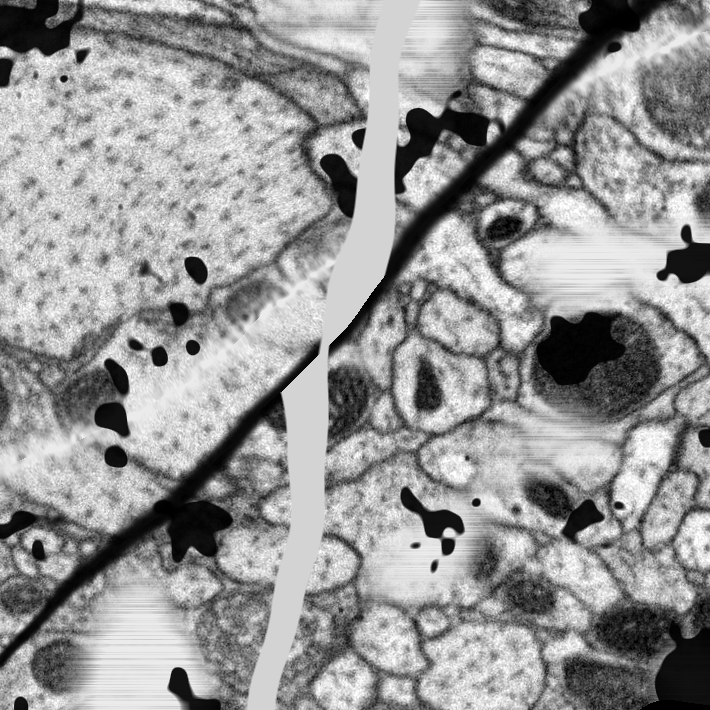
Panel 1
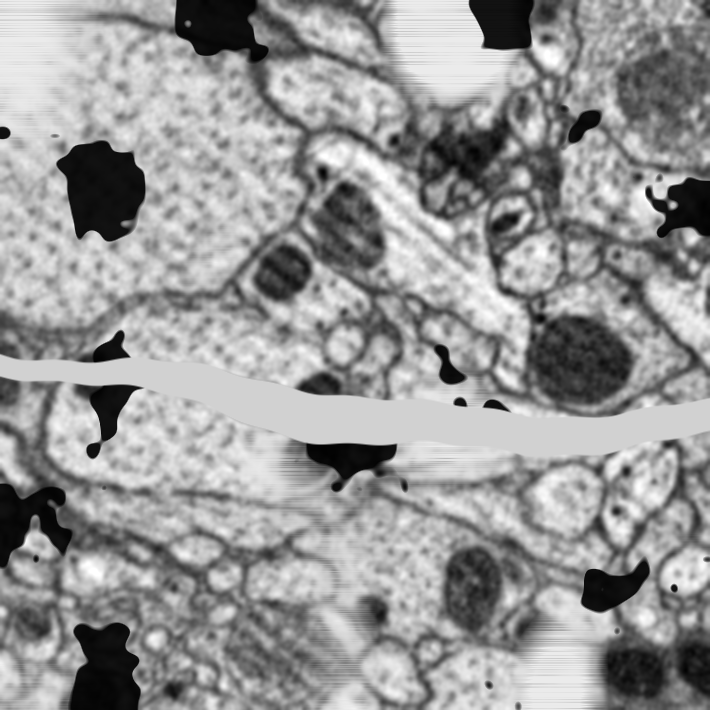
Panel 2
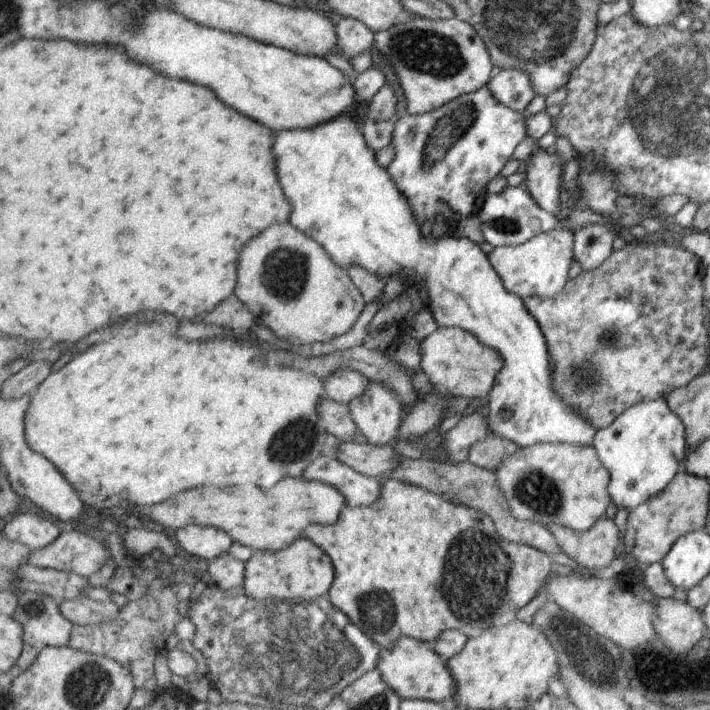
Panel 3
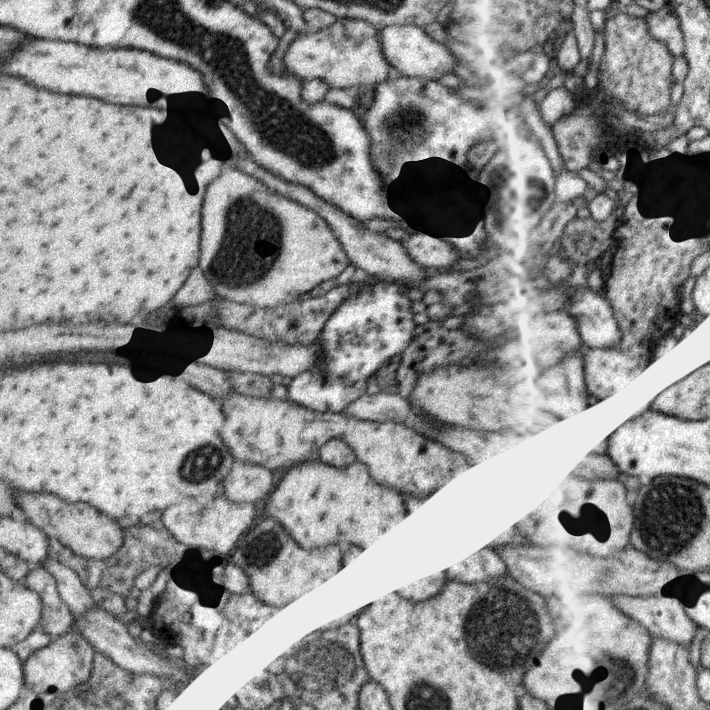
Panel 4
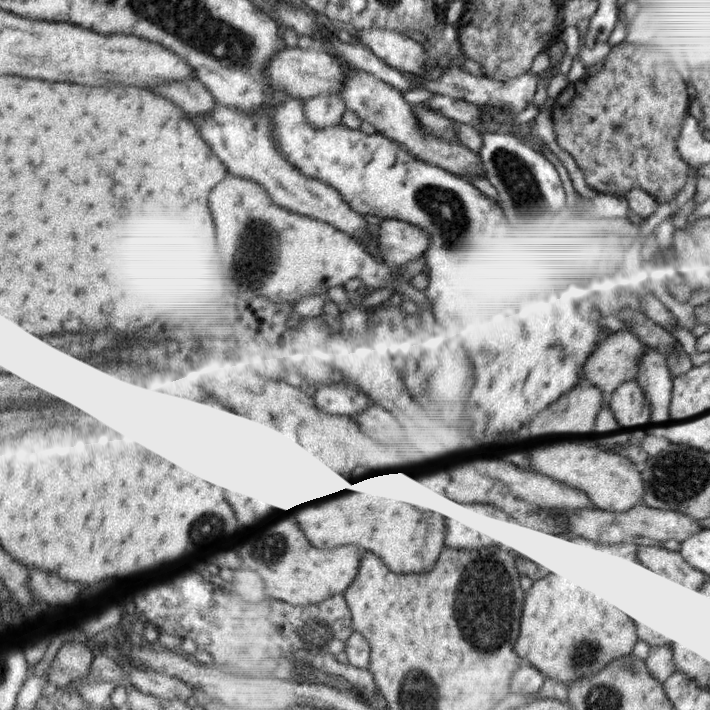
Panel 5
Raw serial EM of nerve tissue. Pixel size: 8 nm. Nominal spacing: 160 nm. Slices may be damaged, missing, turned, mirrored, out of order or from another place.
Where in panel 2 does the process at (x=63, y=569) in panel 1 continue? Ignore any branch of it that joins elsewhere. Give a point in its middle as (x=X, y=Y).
(x=33, y=572)

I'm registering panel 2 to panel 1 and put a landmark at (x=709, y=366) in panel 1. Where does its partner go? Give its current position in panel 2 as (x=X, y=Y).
(x=690, y=362)

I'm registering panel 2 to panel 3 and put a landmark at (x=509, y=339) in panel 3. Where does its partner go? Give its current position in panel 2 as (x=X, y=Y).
(x=509, y=331)

